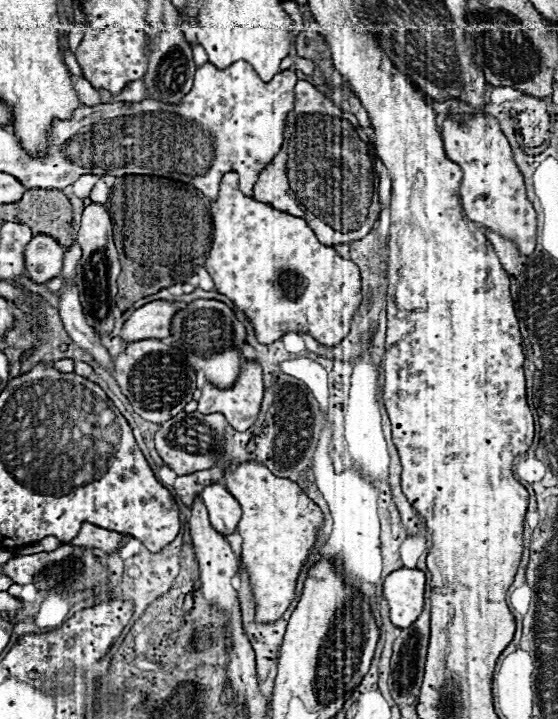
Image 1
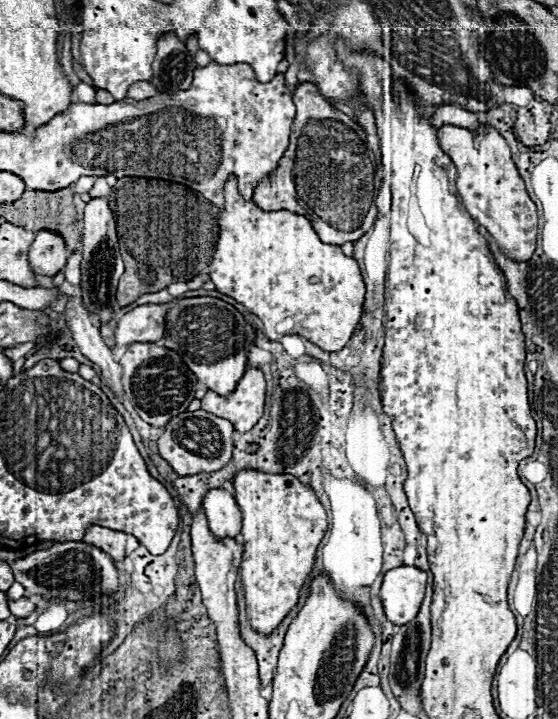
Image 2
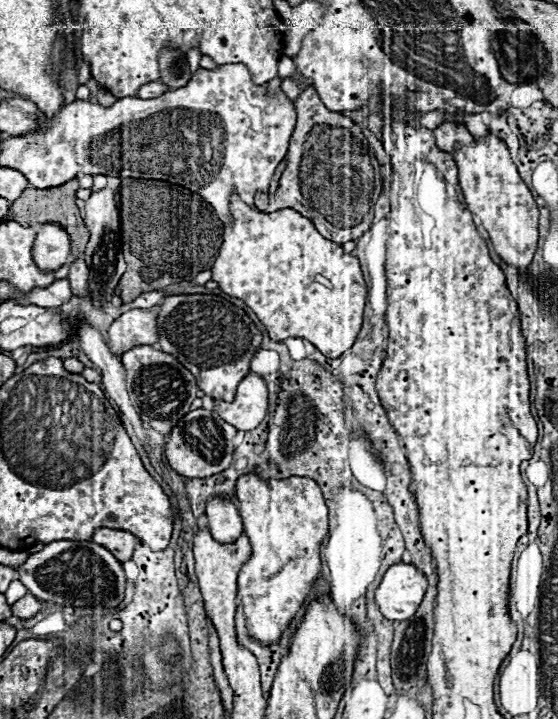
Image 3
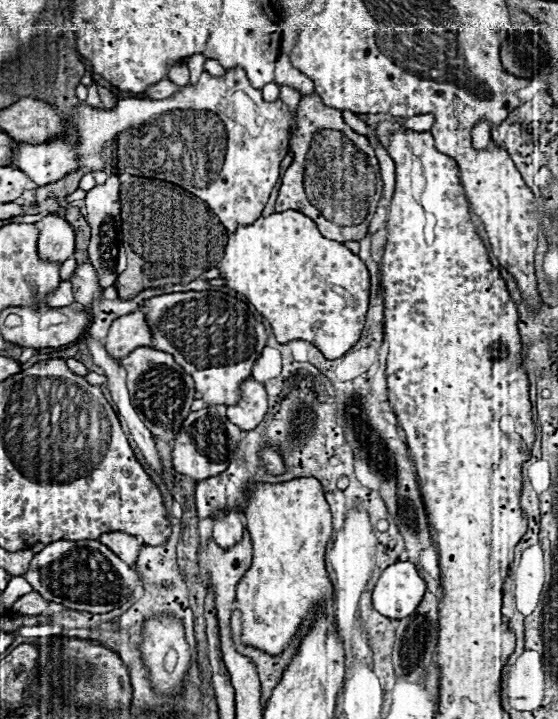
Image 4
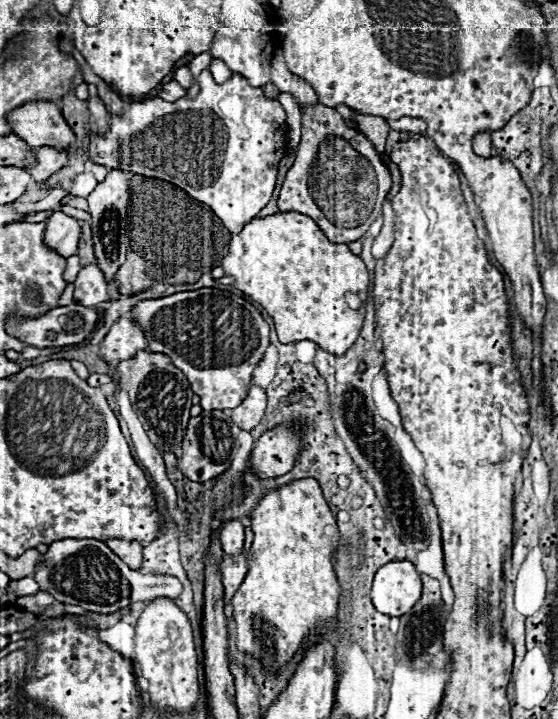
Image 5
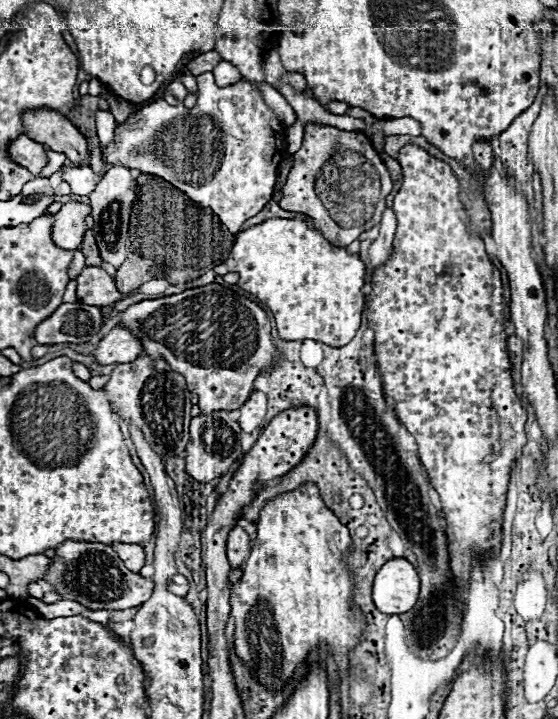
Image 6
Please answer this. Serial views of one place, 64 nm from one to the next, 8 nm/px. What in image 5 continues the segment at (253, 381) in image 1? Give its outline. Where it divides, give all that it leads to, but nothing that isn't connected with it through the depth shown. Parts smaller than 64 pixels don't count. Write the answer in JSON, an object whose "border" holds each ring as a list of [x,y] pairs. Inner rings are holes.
{"border":[[[252,384],[248,388],[248,396],[244,398],[244,402],[232,410],[232,422],[236,422],[242,430],[252,430],[254,426],[258,426],[258,422],[262,420],[266,412],[266,392]]]}

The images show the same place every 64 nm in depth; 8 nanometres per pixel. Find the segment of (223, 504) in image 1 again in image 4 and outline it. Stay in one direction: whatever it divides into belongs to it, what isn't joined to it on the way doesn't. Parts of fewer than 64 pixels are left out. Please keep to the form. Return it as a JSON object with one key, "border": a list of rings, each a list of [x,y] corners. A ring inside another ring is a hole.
{"border":[[[218,510],[214,516],[214,528],[212,528],[212,538],[218,546],[222,548],[230,548],[234,544],[240,542],[242,538],[242,532],[244,532],[244,524],[240,520],[240,514],[236,510],[230,510],[230,512],[222,512]]]}

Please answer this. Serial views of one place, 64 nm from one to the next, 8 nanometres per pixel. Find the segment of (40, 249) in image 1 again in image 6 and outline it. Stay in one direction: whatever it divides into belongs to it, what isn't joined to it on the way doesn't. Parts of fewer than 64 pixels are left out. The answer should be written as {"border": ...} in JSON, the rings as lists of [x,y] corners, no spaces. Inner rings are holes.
{"border":[[[70,202],[60,208],[60,212],[54,216],[52,224],[52,240],[62,250],[78,250],[80,240],[86,232],[84,216],[90,214],[90,206]]]}

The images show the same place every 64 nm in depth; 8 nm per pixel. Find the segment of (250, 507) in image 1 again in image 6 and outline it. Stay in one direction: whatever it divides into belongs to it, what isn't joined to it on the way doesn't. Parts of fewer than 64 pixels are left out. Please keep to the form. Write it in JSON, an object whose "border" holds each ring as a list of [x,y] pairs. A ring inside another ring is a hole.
{"border":[[[304,482],[296,490],[278,494],[260,510],[256,520],[256,540],[248,560],[244,562],[242,580],[232,586],[230,606],[236,622],[236,656],[254,670],[256,678],[266,688],[284,688],[284,684],[288,684],[294,676],[294,670],[300,664],[306,664],[312,652],[330,652],[338,664],[338,674],[346,674],[346,654],[358,644],[358,636],[364,632],[364,620],[360,612],[352,610],[350,602],[354,580],[348,578],[342,564],[342,554],[350,548],[350,544],[352,540],[348,528],[340,524],[332,510],[322,502],[318,486],[312,482]]]}

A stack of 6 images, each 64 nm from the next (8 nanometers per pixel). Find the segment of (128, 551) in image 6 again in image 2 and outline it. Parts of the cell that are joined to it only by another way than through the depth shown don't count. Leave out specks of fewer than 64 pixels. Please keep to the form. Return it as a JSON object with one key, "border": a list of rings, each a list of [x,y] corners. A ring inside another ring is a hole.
{"border":[[[90,526],[90,528],[86,528],[82,542],[100,548],[102,552],[110,554],[112,560],[124,560],[126,538],[128,536],[124,532],[108,530],[108,528],[102,528],[102,526]]]}

